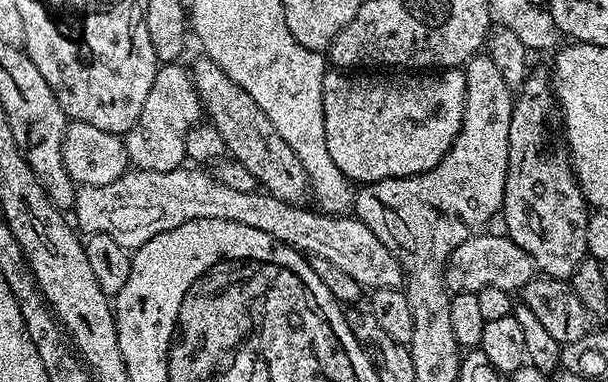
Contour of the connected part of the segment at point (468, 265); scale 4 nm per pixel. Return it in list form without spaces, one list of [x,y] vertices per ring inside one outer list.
[[[478,233],[467,241],[463,241],[449,257],[445,265],[445,286],[450,292],[478,291],[484,287],[503,289],[510,293],[520,292],[527,281],[535,278],[535,268],[531,257],[515,245],[508,235],[495,237],[488,233]]]

